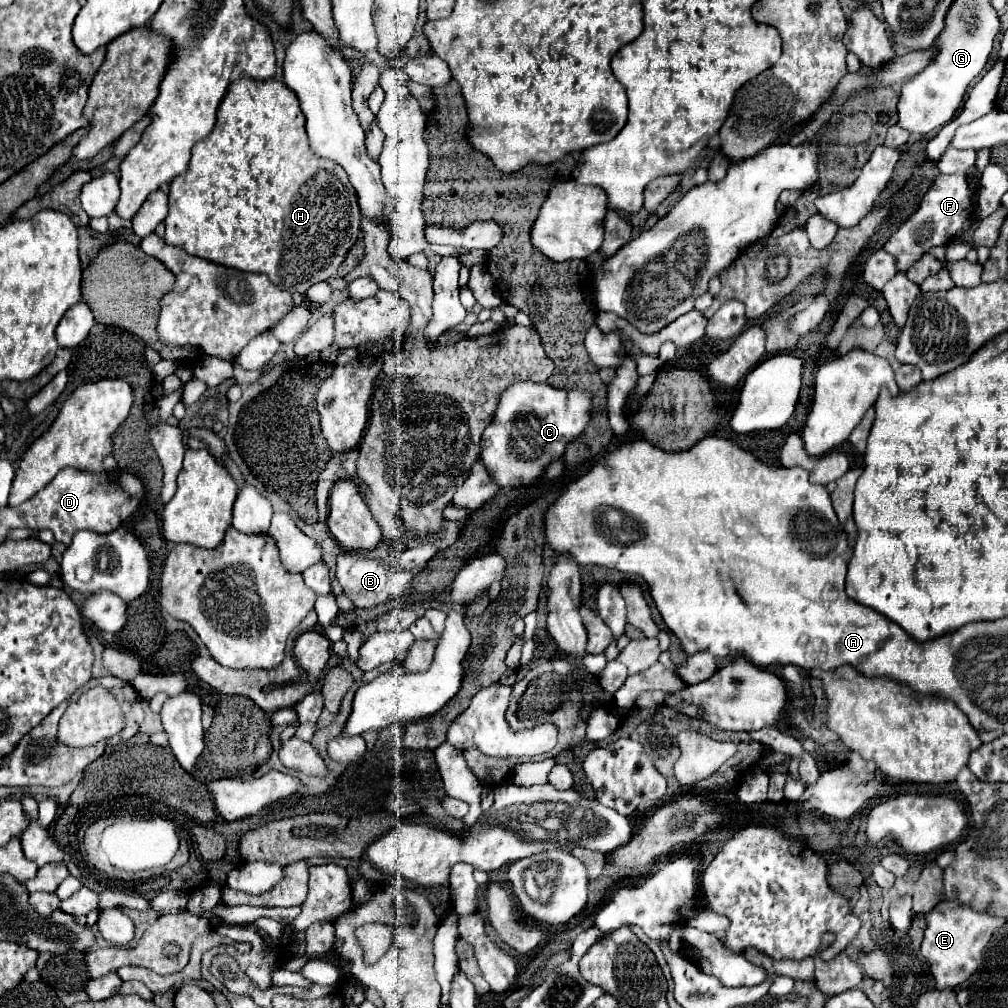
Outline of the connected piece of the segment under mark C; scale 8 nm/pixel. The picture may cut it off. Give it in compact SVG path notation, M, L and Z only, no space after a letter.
M512 383L498 403L494 421L484 429L480 459L500 489L516 489L536 483L544 469L560 459L566 447L578 439L592 419L592 393L584 389L554 389L546 383Z

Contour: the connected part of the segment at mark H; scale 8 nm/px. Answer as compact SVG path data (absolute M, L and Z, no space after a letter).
M238 79L238 81L234 81L228 87L228 93L218 107L218 117L216 117L216 125L214 125L212 133L204 141L198 141L192 147L192 157L190 157L186 173L178 175L170 183L170 193L168 193L170 209L164 219L164 225L166 225L164 241L168 245L178 245L178 247L186 249L190 255L202 257L206 261L214 261L218 265L226 265L226 267L232 267L238 271L266 273L274 285L290 291L290 293L306 295L306 291L312 285L316 285L318 281L328 281L330 277L334 277L338 273L338 269L342 267L342 263L346 261L348 251L354 247L354 243L360 235L360 207L358 207L356 191L350 185L346 171L338 163L334 163L330 159L322 159L310 149L304 123L306 123L306 119L304 119L304 113L300 111L298 97L282 81L276 81L276 79L266 79L266 81Z

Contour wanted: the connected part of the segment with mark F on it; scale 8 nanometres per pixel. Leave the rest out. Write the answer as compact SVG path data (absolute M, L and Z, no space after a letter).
M952 173L952 175L938 175L932 183L930 191L924 195L918 211L886 241L884 249L896 257L896 265L900 271L908 271L908 267L922 257L924 251L936 245L946 245L952 241L966 225L966 221L974 213L972 203L972 187L968 183L966 173Z

